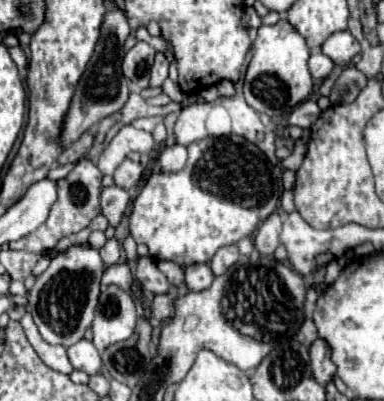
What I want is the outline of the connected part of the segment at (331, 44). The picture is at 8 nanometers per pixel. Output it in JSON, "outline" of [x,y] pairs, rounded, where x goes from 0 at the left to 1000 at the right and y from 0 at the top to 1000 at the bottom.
{"outline":[[[909,75],[872,80],[852,95],[852,105],[836,115],[841,135],[857,140],[878,165],[904,165],[909,150],[940,125],[940,110],[914,90]]]}

